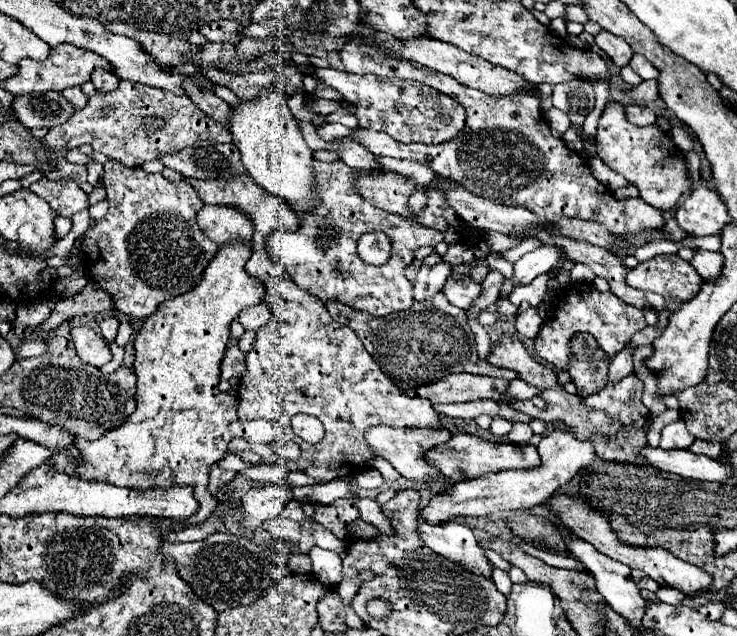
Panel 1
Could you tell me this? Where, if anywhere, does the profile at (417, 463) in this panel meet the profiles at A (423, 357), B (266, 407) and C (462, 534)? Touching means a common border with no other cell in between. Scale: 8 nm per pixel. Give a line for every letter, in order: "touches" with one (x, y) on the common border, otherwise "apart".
A: apart
B: touches (395, 427)
C: apart

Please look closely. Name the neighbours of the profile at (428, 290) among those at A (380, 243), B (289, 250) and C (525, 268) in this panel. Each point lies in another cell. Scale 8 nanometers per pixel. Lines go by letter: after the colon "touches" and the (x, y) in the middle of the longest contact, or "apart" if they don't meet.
A: apart
B: touches (412, 291)
C: apart

